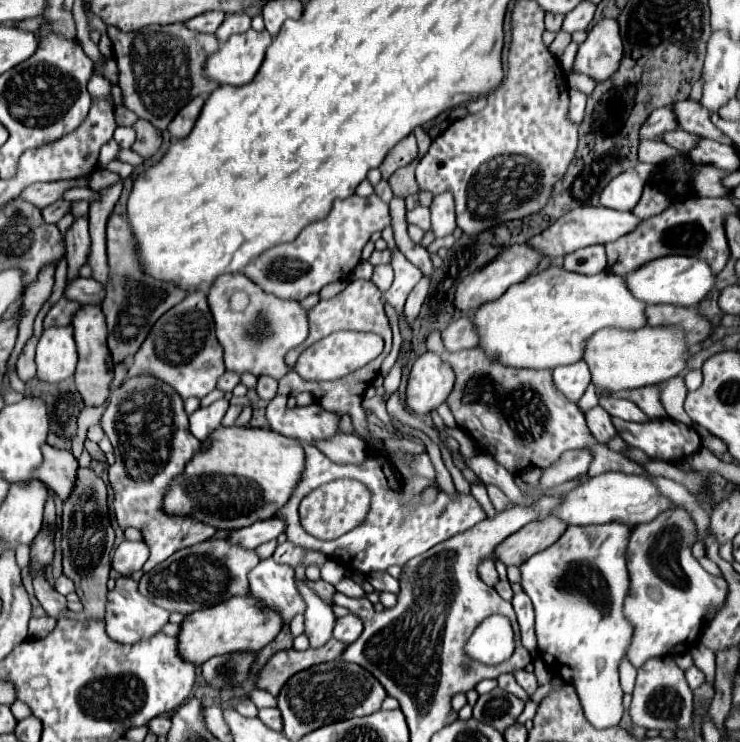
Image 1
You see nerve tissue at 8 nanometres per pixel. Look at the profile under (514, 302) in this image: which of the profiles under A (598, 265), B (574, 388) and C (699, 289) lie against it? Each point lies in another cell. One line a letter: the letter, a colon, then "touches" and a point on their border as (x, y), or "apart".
A: touches (580, 272)
B: touches (567, 364)
C: touches (632, 292)

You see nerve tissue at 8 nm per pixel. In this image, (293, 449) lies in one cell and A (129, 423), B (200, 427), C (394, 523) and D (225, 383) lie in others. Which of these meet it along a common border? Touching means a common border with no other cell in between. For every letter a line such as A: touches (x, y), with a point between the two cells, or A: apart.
A: touches (168, 488)
B: touches (209, 434)
C: touches (297, 483)
D: apart

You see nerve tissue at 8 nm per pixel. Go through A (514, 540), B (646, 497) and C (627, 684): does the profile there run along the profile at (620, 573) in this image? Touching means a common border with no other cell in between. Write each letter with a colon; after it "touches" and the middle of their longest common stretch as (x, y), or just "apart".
A: touches (545, 549)
B: touches (602, 523)
C: touches (618, 675)

